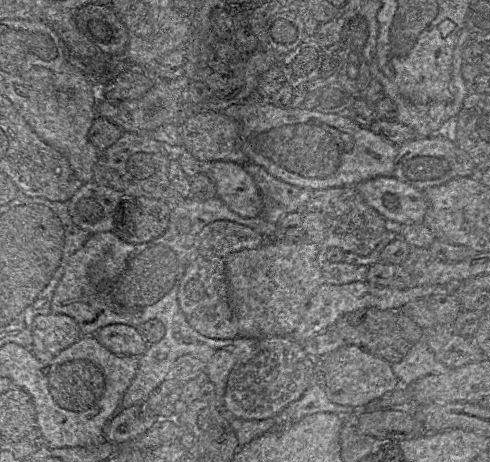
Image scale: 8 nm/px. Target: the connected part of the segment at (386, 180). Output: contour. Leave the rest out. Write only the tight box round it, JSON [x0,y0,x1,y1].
[355,176,427,223]

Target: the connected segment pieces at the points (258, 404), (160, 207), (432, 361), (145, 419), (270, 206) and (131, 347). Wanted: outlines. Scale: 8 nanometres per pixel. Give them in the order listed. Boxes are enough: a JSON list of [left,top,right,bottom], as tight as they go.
[[223,336,314,421],[112,195,171,243],[391,338,450,385],[103,402,158,444],[242,163,316,223],[92,324,146,356]]

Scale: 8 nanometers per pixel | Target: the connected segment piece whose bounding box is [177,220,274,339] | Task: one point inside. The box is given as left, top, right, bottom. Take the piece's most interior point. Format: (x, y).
(202, 297)

